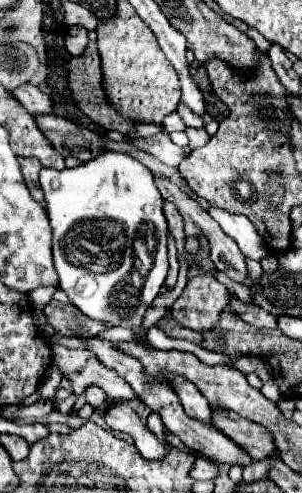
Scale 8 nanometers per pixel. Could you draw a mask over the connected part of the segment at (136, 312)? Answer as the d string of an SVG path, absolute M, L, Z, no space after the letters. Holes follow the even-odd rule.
M104 151L100 157L94 157L74 169L42 169L40 171L40 187L44 191L46 213L52 225L52 257L58 273L58 287L68 295L72 305L76 305L86 317L94 321L106 321L110 325L128 327L134 331L134 339L140 343L148 343L146 333L142 331L142 321L146 309L152 305L154 297L160 293L166 273L168 273L168 223L162 211L164 199L154 185L152 173L140 161L132 159L126 153ZM128 279L140 279L138 305L126 307L126 299L118 307L116 303L106 305L106 289L120 289Z

